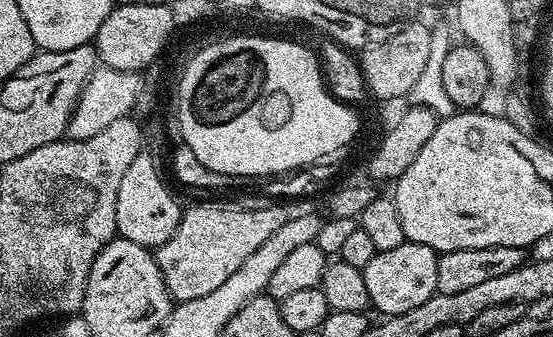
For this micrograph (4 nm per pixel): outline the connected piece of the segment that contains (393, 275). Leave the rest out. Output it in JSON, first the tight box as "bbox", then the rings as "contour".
{"bbox":[362,242,438,317],"contour":[[[406,242],[394,250],[376,252],[362,270],[366,278],[369,305],[384,312],[385,317],[406,314],[414,306],[422,306],[426,298],[435,296],[438,286],[438,254],[430,246]]]}

